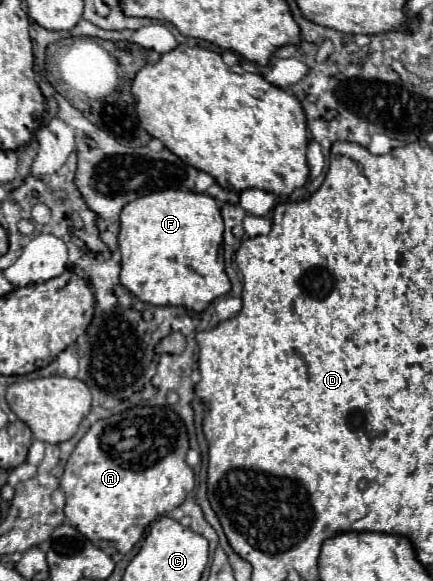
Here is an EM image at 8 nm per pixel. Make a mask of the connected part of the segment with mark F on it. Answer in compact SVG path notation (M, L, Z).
M161 190L129 202L121 212L119 230L121 284L141 302L153 306L183 306L203 312L215 298L229 294L231 282L223 268L223 218L217 202L191 190Z

